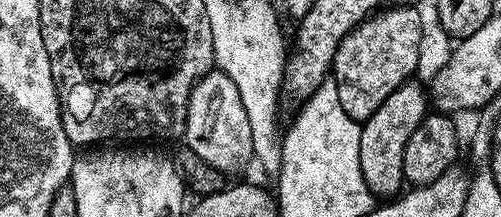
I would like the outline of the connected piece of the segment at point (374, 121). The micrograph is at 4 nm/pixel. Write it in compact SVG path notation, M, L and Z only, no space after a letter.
M415 82L398 86L398 90L394 90L394 94L390 94L390 98L386 98L386 102L382 102L382 106L378 106L378 110L374 110L374 114L370 114L370 118L363 121L360 130L360 165L362 178L373 197L392 198L405 187L402 158L406 142L410 142L410 134L418 130L418 126L429 111L430 100L426 92L425 96Z

